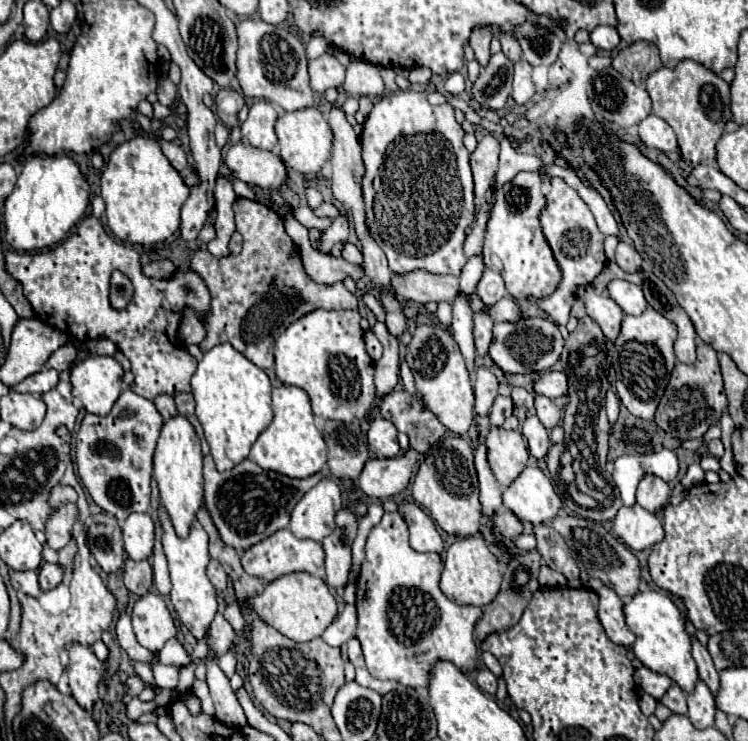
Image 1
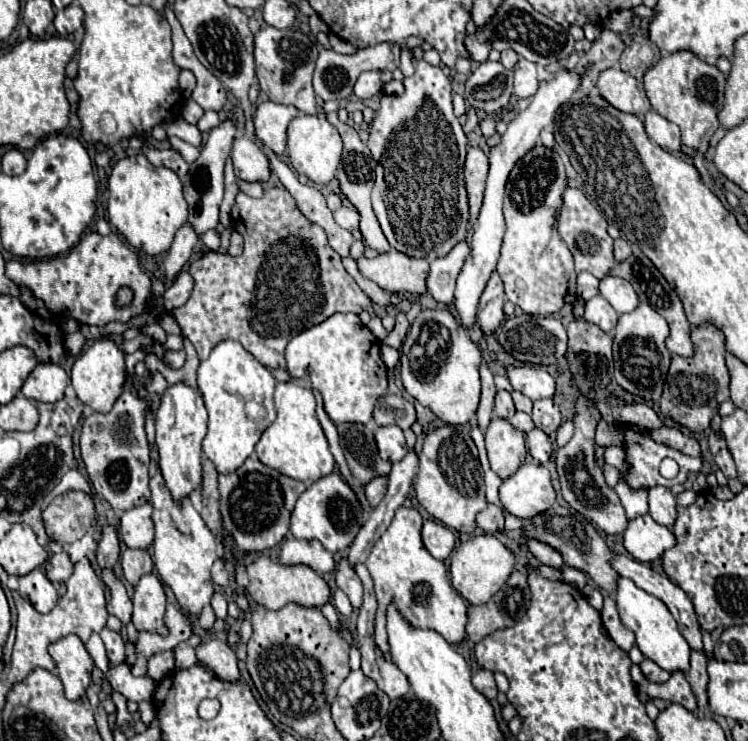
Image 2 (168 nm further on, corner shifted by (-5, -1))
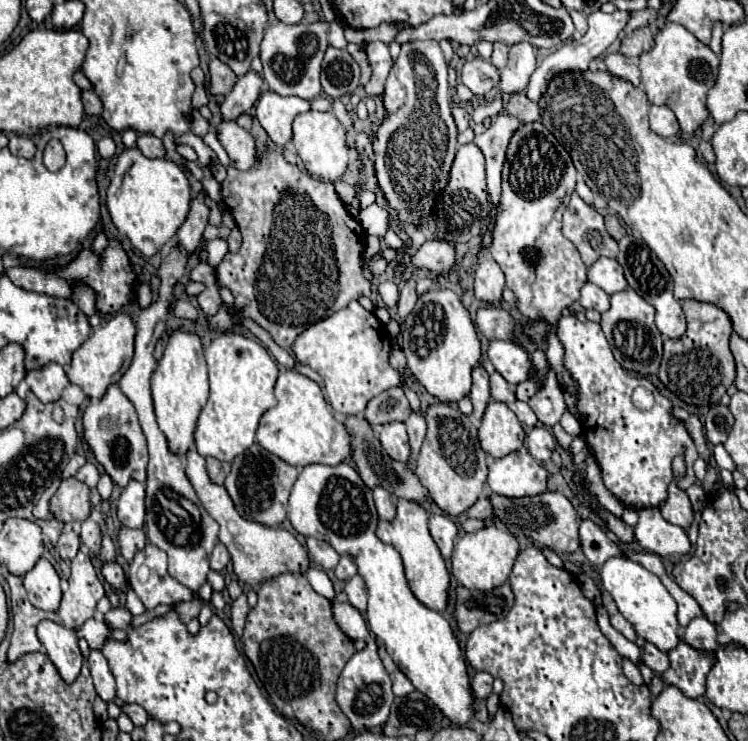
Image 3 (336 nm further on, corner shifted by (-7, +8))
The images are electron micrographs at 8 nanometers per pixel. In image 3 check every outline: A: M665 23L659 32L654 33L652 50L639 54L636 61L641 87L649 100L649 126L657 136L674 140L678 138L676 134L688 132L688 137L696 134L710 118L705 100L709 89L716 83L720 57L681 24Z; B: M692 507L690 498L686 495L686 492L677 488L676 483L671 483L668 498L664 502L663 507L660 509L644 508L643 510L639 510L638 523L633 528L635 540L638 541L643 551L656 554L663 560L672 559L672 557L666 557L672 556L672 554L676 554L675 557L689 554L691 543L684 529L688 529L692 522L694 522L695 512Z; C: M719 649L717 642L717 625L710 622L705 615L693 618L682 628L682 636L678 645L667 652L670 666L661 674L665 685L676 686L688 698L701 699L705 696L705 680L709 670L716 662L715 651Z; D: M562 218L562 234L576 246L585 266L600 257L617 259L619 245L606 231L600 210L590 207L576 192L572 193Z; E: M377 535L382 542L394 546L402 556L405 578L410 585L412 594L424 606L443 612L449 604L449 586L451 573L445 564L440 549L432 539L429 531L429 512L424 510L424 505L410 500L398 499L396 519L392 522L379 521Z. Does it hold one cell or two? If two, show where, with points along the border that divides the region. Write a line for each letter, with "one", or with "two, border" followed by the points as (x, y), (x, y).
A: two, border (650, 105), (666, 105), (675, 116), (679, 130), (682, 133)
B: two, border (660, 509), (660, 513), (666, 519), (683, 529)
C: two, border (682, 636), (684, 640), (696, 648), (714, 651)
D: one
E: one

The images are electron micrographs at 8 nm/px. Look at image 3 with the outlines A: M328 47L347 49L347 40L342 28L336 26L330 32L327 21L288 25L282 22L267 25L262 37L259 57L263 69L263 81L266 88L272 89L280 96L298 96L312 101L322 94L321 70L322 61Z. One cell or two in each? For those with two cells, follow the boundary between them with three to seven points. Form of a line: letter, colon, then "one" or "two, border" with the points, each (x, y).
A: one

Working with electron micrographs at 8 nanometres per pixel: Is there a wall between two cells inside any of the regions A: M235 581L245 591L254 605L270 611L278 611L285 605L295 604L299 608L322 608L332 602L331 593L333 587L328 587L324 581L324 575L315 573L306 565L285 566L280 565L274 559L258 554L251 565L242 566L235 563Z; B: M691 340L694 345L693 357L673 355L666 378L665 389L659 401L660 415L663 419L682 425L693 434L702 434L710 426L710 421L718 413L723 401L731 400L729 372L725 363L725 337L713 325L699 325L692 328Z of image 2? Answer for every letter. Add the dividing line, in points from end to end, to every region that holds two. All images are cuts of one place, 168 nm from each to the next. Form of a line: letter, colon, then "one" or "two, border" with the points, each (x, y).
A: one
B: one

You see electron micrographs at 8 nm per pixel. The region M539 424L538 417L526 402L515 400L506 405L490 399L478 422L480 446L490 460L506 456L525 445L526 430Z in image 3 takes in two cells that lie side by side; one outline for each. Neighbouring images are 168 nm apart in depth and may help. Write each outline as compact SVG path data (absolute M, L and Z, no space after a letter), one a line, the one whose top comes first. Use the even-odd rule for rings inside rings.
M490 399L478 427L480 446L490 460L506 456L525 445L526 429L504 402Z
M515 400L509 405L509 408L512 412L514 412L514 414L516 414L518 421L526 430L534 428L534 426L540 424L538 417L534 414L532 408L530 408L526 402Z

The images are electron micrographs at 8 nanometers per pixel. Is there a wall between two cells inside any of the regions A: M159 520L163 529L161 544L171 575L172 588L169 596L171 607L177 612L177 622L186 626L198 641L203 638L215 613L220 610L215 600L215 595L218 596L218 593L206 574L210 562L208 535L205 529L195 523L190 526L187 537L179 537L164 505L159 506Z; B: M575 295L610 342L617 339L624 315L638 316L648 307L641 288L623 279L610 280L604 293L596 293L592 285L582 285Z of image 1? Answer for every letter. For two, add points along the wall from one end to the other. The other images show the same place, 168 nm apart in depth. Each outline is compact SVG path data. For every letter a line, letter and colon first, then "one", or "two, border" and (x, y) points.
A: one
B: two, border (604, 292), (618, 305), (624, 314)

